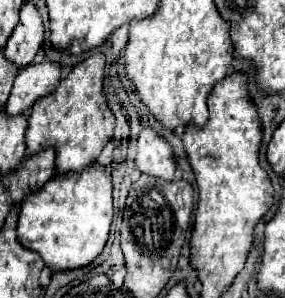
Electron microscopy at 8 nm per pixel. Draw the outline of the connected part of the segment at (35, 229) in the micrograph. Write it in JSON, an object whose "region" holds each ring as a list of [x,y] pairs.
{"region":[[[91,164],[85,172],[77,172],[73,176],[55,174],[39,192],[23,200],[17,240],[27,250],[37,252],[53,274],[89,266],[101,254],[109,238],[113,220],[111,190],[113,184],[109,168],[97,164]]]}

